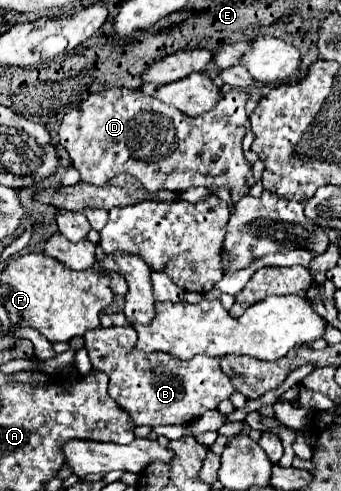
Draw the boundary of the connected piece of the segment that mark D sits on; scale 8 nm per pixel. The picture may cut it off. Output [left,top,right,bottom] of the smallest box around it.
[60,88,252,194]

